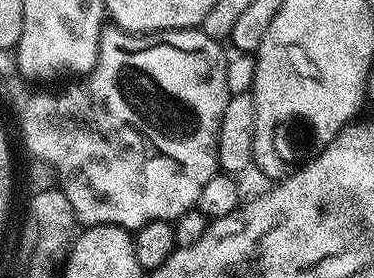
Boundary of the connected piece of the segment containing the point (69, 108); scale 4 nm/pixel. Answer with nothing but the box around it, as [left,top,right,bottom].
[21,25,229,233]

